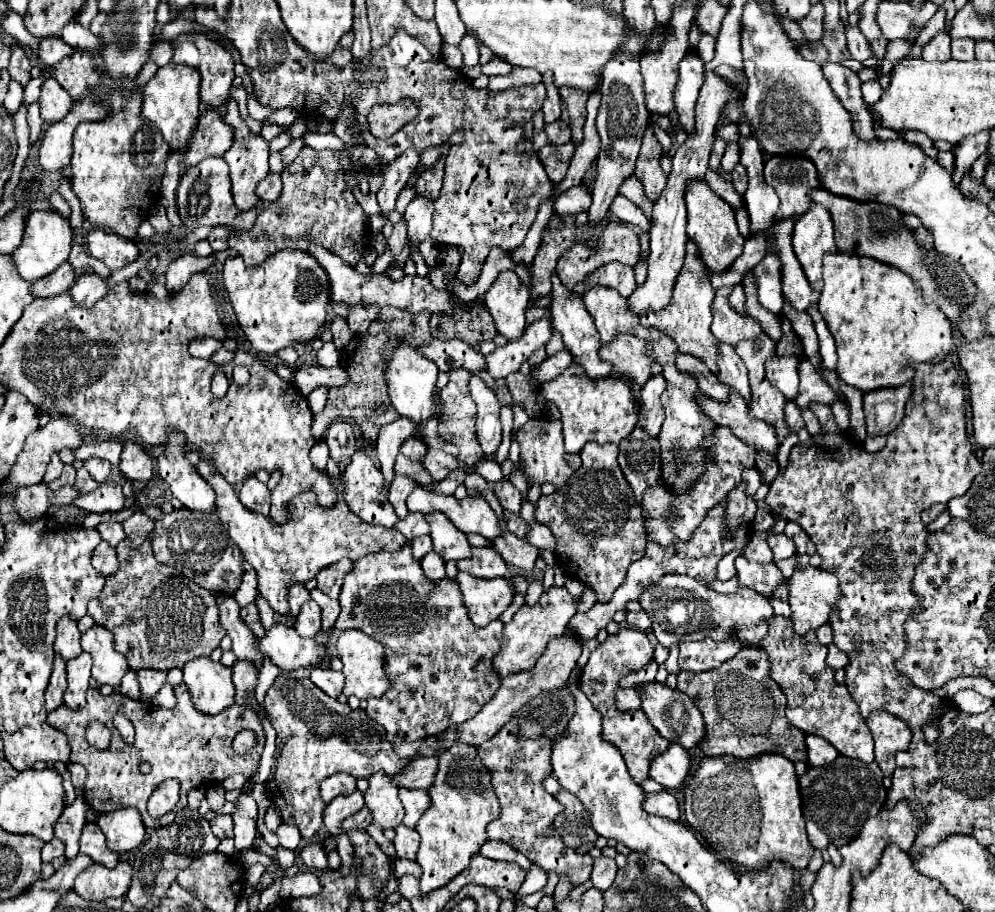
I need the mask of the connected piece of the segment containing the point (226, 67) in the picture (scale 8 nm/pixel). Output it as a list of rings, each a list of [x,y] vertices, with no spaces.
[[[179,34],[173,42],[173,62],[195,66],[201,74],[201,102],[219,108],[229,98],[229,88],[233,82],[233,56],[221,44],[209,40],[205,34]]]

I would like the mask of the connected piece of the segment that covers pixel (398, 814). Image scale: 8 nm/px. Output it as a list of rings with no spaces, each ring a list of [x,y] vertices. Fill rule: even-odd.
[[[373,774],[365,792],[365,806],[371,810],[373,824],[379,828],[397,828],[403,820],[403,806],[397,796],[397,786],[389,774]]]

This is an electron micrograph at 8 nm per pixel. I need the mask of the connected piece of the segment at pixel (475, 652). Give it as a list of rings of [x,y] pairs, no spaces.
[[[409,546],[399,552],[377,552],[367,554],[353,562],[353,570],[347,572],[341,588],[341,614],[335,622],[337,630],[357,628],[385,644],[387,676],[393,688],[380,698],[367,700],[367,714],[385,728],[391,744],[415,742],[427,734],[441,734],[453,724],[463,724],[473,718],[501,686],[501,676],[493,668],[493,658],[501,650],[503,622],[493,620],[489,626],[479,628],[471,622],[463,604],[463,594],[455,580],[443,578],[441,582],[425,580],[425,574],[409,552]]]

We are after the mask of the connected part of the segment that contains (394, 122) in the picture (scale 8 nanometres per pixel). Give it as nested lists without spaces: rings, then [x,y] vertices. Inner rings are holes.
[[[409,98],[393,105],[373,106],[373,110],[367,116],[367,122],[371,126],[371,132],[377,138],[387,138],[387,136],[391,136],[391,132],[401,128],[409,120],[413,120],[417,114],[419,114],[419,108]]]

